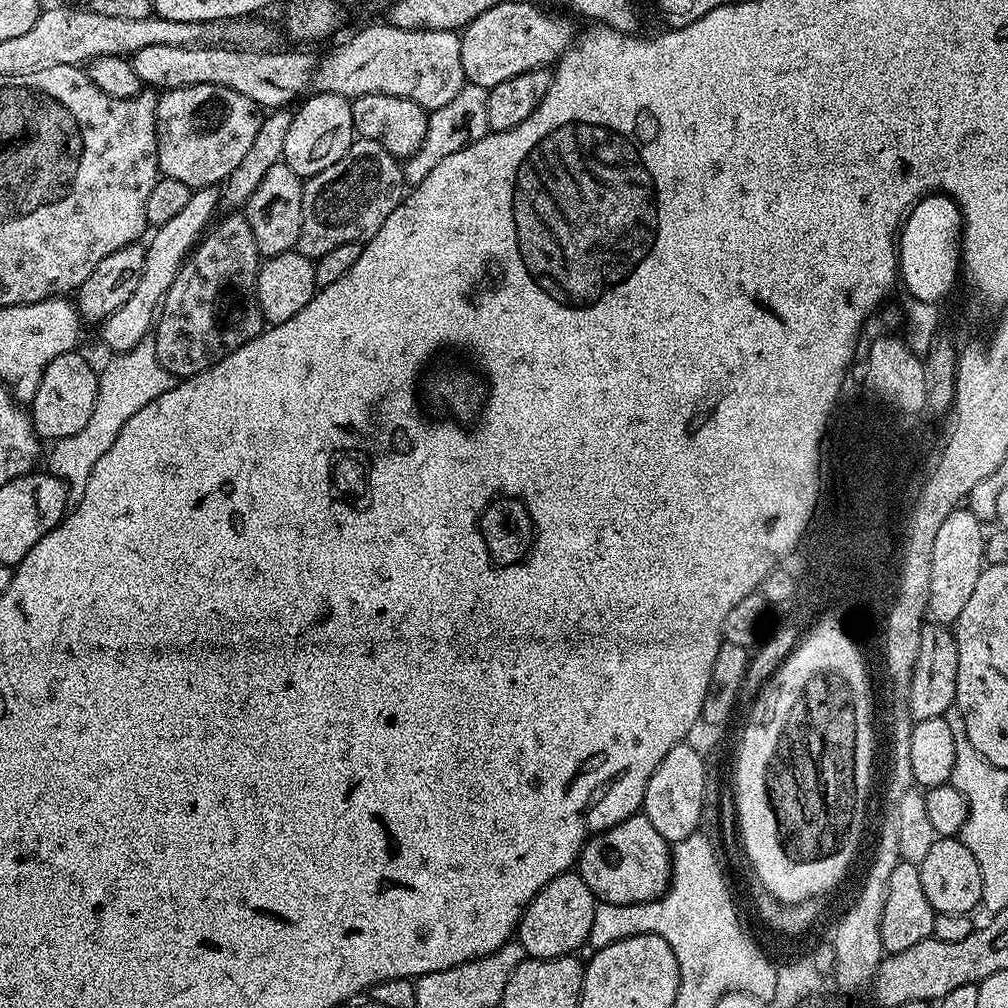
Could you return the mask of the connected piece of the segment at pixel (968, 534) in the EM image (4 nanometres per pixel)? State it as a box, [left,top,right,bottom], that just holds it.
[928,506,986,626]

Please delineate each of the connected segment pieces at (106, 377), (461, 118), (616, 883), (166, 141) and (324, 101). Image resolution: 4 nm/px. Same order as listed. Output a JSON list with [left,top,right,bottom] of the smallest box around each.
[[46,339,174,502],[402,83,490,186],[578,814,672,904],[156,84,262,189],[283,92,356,178]]

